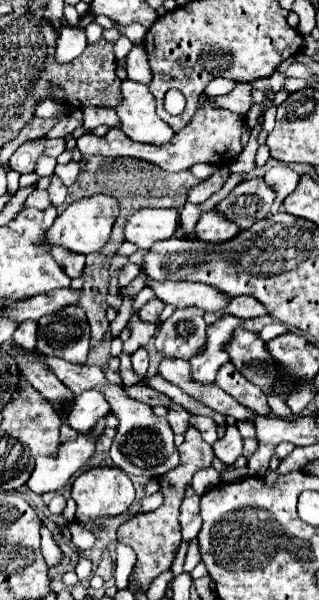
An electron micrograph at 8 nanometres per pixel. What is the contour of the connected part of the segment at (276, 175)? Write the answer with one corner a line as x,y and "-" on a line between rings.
276,165
276,167
272,167
268,173
266,173
266,183
270,183
274,189
276,189
276,207
278,205
282,205
282,201
286,199
286,195
290,195
294,189
296,189
296,185
298,185
298,179
300,179
300,175
298,173
294,173
290,167
286,167
286,165

